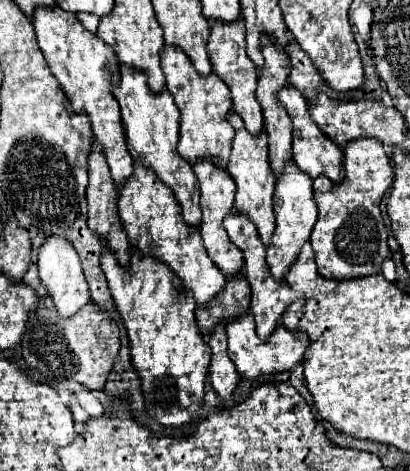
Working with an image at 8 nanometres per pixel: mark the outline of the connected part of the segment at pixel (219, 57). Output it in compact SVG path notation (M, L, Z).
M242 17L238 21L232 21L230 25L222 25L220 21L214 23L210 37L208 37L208 55L212 61L212 71L224 79L224 83L232 91L232 109L242 117L246 129L252 135L258 135L262 131L262 109L256 101L256 85L258 85L258 71L256 65L246 55L246 41L244 41L244 21Z

